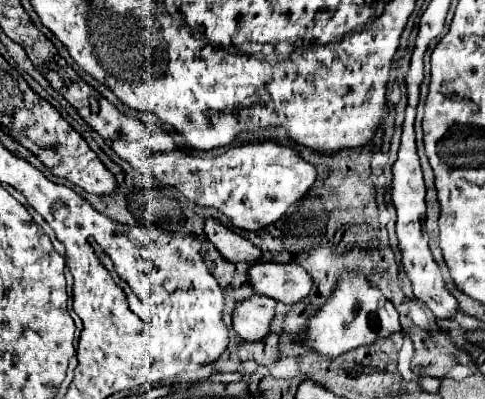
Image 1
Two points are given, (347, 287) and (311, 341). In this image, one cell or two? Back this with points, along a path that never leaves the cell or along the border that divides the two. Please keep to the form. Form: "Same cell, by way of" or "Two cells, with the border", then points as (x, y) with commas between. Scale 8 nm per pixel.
Same cell, by way of (330, 314)

